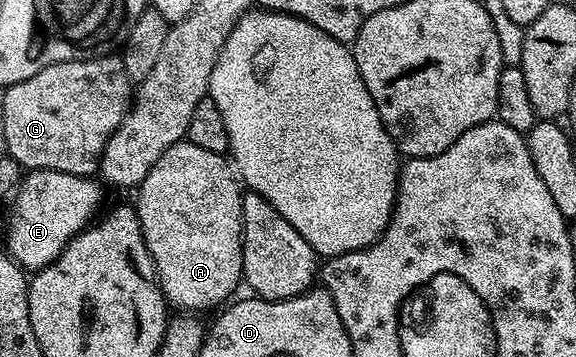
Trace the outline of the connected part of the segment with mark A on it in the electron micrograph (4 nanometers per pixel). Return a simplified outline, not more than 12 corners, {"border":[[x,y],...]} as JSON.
{"border":[[188,141],[135,194],[166,304],[243,283],[243,187]]}

